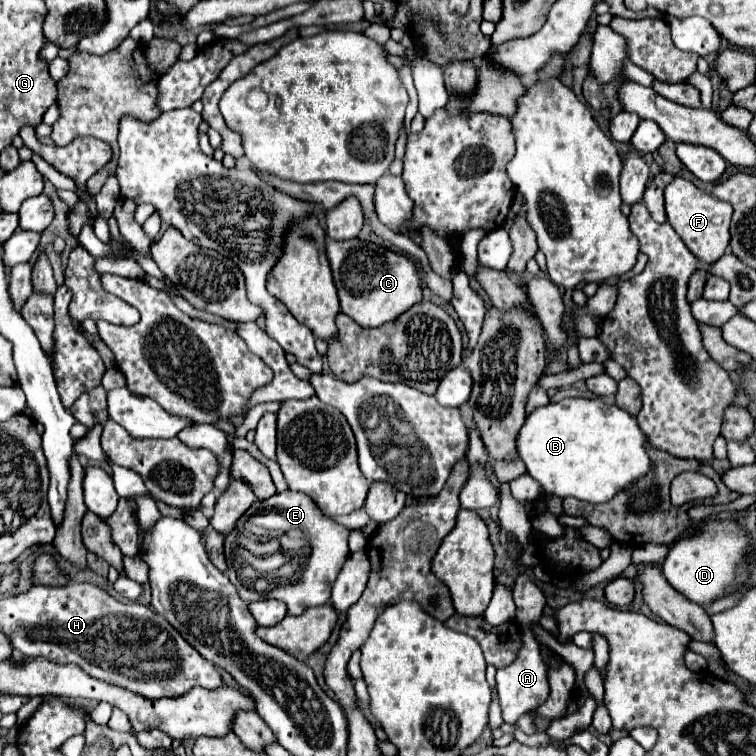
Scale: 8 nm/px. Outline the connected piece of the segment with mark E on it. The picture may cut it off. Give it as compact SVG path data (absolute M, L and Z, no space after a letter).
M278 492L268 500L258 500L256 504L252 504L246 512L246 518L250 520L252 516L258 518L260 528L268 528L272 530L272 538L276 538L282 544L282 552L284 554L298 554L298 560L294 562L294 572L292 572L292 580L288 582L280 582L278 586L274 586L272 590L266 592L256 592L254 588L246 588L240 580L234 568L234 564L230 564L230 582L234 582L234 586L240 592L240 598L244 602L254 602L254 598L276 598L276 600L284 600L288 604L288 614L298 616L300 612L304 612L306 608L312 606L322 606L330 602L330 590L332 584L344 564L344 560L350 556L350 548L348 548L348 534L350 530L342 524L336 524L334 520L326 518L322 514L322 510L302 492Z

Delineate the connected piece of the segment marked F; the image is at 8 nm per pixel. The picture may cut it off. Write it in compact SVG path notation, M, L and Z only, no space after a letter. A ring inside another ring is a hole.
M674 178L666 186L666 214L670 226L680 234L688 250L704 264L714 264L718 258L726 254L728 242L730 242L730 218L732 218L732 206L728 202L722 202L700 188L696 188L692 182L684 178Z

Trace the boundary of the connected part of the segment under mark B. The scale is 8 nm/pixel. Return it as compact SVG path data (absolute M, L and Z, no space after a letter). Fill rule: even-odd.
M564 398L560 402L540 406L526 416L516 436L516 452L524 460L526 472L538 480L548 494L560 498L574 496L592 504L612 500L618 490L626 488L632 480L636 480L636 476L644 476L644 472L648 472L650 460L644 452L644 444L646 436L640 432L636 418L602 398Z

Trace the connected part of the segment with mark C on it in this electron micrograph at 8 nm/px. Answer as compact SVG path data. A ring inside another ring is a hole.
M360 238L330 242L326 252L340 298L340 310L360 326L382 326L390 320L396 320L400 314L422 300L422 282L418 268L410 258L396 254L380 244L362 242Z

